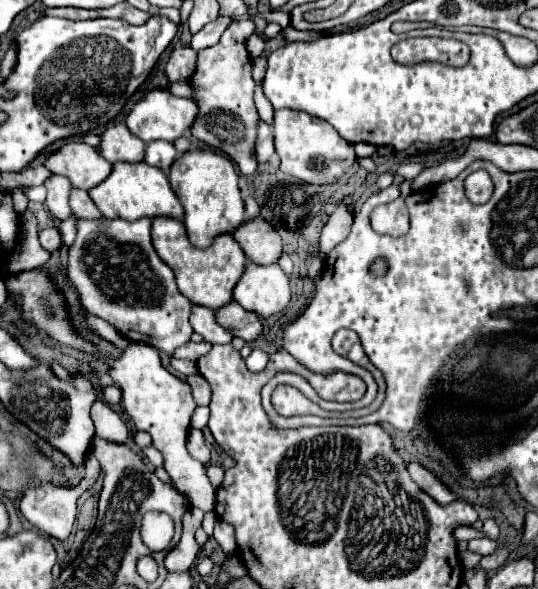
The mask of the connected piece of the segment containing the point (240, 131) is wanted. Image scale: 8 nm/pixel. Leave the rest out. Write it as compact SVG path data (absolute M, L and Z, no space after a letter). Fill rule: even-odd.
M250 19L232 21L220 43L198 53L198 67L190 79L194 101L200 107L200 115L192 125L192 135L206 145L226 153L238 165L242 175L252 175L258 165L254 157L254 143L260 117L254 107L252 61L246 51L246 39L254 31L256 23Z

